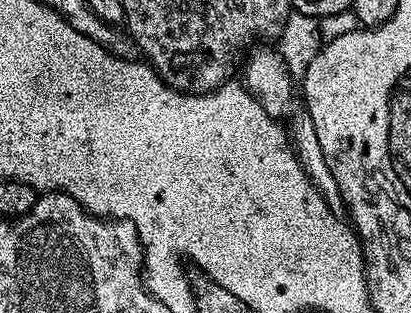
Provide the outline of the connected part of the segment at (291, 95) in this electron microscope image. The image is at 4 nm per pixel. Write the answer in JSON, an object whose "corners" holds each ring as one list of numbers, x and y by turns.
{"corners":[[255,47,250,50,251,58,247,61,247,66,243,69,242,84,254,97,258,97,263,102,263,108,276,119,291,117,289,124,289,137,293,142,296,157,299,158,301,167,305,175,315,184,315,189,327,201,327,206,339,215,344,212,345,206,343,196,339,193,337,179,333,179,333,171,329,163,325,163,325,154,321,151,321,143,317,143,315,128,311,122,311,116,305,111,297,96,297,81,291,76,287,69,287,64,283,61,283,56,271,47]]}

